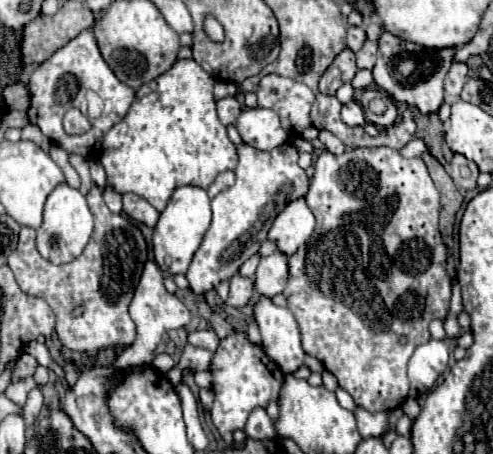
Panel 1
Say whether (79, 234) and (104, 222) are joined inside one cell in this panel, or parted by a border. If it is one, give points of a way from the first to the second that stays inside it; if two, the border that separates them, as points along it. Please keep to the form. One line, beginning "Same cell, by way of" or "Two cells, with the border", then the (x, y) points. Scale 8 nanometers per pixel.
Two cells, with the border (52, 263), (70, 263), (73, 259), (77, 259), (85, 250), (93, 234), (94, 217), (89, 209), (86, 194)

